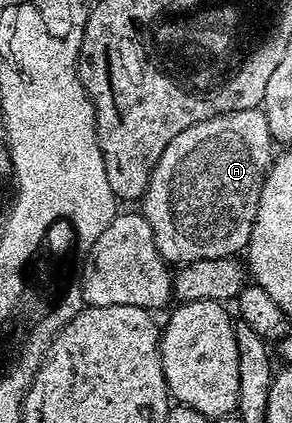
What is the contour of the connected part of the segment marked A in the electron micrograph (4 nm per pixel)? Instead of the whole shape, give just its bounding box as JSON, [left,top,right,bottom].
[142,108,274,264]

